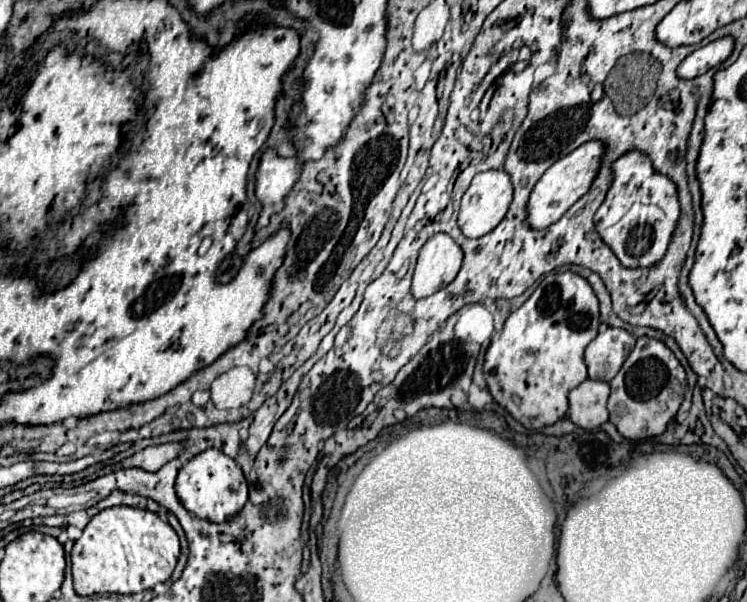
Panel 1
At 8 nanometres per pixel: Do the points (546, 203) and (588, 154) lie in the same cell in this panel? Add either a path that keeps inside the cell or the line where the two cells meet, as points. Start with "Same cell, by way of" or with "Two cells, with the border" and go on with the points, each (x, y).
Same cell, by way of (548, 195)

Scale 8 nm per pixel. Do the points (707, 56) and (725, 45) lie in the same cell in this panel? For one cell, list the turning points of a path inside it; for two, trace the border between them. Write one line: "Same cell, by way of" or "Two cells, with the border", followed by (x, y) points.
Same cell, by way of (716, 55)

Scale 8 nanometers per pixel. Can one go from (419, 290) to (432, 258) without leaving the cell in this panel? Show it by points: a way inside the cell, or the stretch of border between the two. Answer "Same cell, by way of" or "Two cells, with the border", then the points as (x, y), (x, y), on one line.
Same cell, by way of (428, 274)

